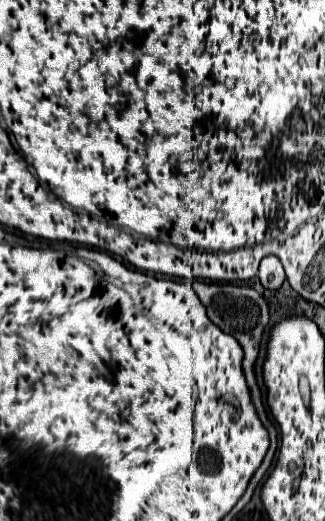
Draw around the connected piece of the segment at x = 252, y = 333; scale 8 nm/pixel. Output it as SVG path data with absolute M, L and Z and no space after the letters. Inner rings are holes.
M194 280L190 282L192 288L196 290L200 302L204 304L206 312L208 312L208 318L218 326L222 328L222 332L226 334L232 334L238 344L242 344L242 350L244 350L244 360L242 360L242 370L244 370L244 376L246 376L246 384L250 388L250 394L252 394L252 404L256 406L256 412L258 412L258 418L262 420L262 424L266 426L270 438L269 449L262 461L260 467L255 472L251 481L248 484L246 492L254 492L259 483L267 474L271 467L273 456L275 451L278 450L277 429L274 426L274 420L268 416L266 408L264 408L264 402L262 402L262 394L260 394L260 388L256 386L256 378L254 378L254 362L256 362L256 356L258 356L258 348L260 348L260 340L262 340L262 334L264 334L264 328L268 326L268 304L266 300L254 290L254 288L248 288L248 286L236 286L236 284L226 284L226 282L204 282L204 280Z

